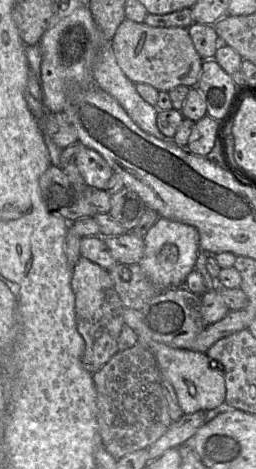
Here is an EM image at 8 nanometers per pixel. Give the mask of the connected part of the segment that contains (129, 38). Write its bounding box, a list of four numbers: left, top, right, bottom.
[111,18,203,92]

